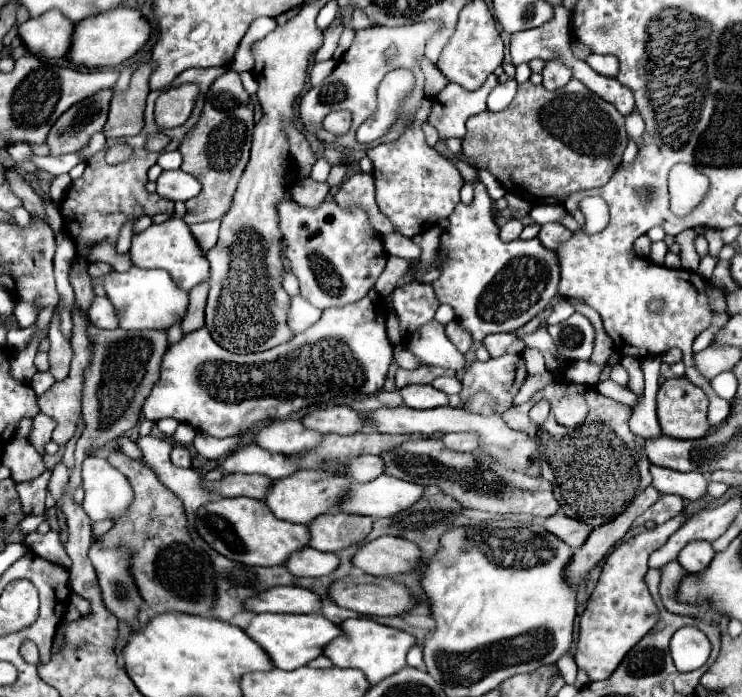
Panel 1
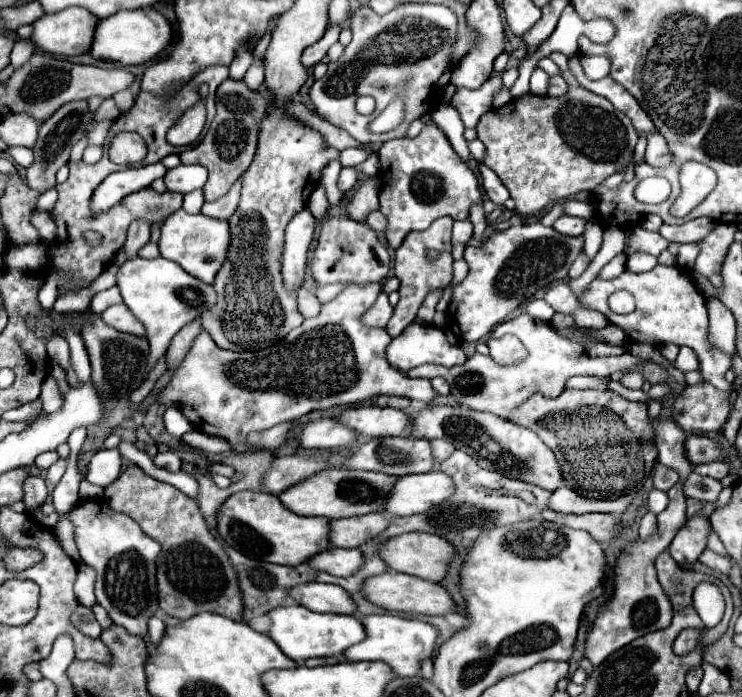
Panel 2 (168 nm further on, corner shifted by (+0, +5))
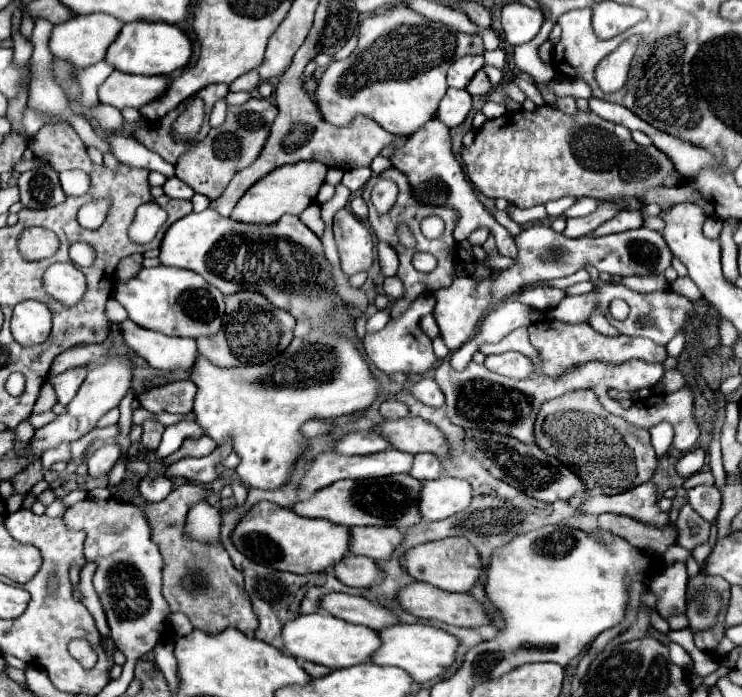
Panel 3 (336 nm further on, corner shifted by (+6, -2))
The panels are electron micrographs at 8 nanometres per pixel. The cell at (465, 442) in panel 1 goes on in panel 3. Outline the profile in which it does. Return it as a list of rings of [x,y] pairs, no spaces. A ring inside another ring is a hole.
[[[416,454],[410,474],[418,480],[434,480],[440,476],[440,462],[432,454]]]

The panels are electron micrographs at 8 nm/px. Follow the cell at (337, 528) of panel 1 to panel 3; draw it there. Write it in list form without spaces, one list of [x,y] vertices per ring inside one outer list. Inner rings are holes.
[[[356,526],[352,528],[350,552],[382,562],[392,556],[402,540],[404,532],[394,526]]]

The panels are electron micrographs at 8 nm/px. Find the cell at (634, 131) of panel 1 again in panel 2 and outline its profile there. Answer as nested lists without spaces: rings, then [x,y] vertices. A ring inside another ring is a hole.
[[[640,133],[646,139],[646,163],[654,167],[664,167],[670,163],[670,153],[666,147],[666,139],[660,133]]]

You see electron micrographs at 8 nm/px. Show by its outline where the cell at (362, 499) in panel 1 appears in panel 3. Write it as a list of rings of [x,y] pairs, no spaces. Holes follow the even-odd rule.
[[[438,478],[422,484],[420,512],[424,520],[450,518],[472,502],[472,486],[460,478]]]

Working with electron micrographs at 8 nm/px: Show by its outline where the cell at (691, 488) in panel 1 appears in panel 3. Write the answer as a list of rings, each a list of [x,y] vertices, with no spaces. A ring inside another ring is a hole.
[[[696,486],[688,490],[688,502],[704,520],[714,522],[722,504],[722,496],[716,486]]]

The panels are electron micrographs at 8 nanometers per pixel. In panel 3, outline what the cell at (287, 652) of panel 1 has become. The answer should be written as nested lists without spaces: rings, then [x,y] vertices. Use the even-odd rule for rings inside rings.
[[[308,614],[308,616],[298,616],[296,620],[290,620],[282,630],[282,640],[286,644],[286,652],[292,654],[294,658],[310,660],[330,670],[340,670],[340,668],[368,662],[368,658],[382,644],[376,630],[344,622],[330,614]]]

